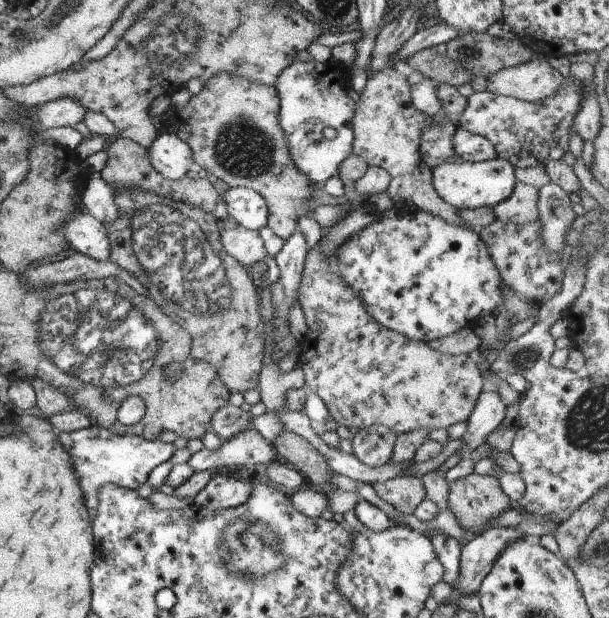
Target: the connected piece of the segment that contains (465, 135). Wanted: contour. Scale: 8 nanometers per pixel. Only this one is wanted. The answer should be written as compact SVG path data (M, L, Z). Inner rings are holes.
M456 126L451 140L453 152L463 161L483 162L496 157L493 145L483 136L467 132L467 130Z

